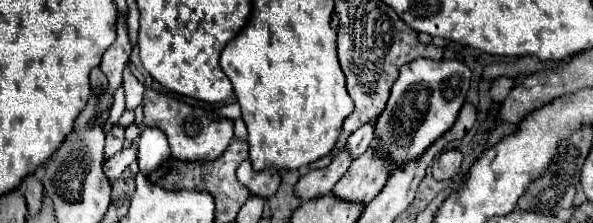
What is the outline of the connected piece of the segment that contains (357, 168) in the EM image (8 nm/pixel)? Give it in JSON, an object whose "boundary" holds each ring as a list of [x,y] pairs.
{"boundary":[[[373,142],[365,154],[355,158],[351,168],[337,182],[333,188],[333,194],[337,198],[369,202],[381,192],[391,172],[385,172],[385,160],[373,156],[373,148],[377,148],[377,142]]]}

